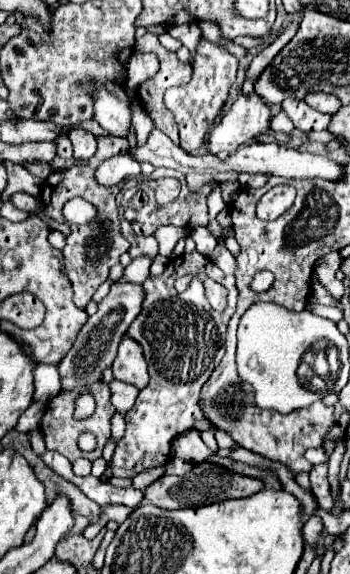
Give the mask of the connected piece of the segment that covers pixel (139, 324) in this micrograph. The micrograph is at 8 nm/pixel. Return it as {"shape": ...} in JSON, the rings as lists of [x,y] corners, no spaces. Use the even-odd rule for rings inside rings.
{"shape":[[[199,252],[177,256],[167,264],[161,276],[149,276],[143,282],[143,288],[147,290],[143,310],[129,326],[127,336],[141,344],[143,356],[149,364],[151,380],[147,388],[139,392],[131,412],[127,412],[127,432],[113,454],[111,470],[113,476],[121,478],[133,478],[147,468],[165,464],[171,456],[173,440],[183,430],[199,428],[200,431],[205,431],[211,428],[209,420],[203,418],[199,406],[199,392],[225,354],[227,322],[235,312],[238,300],[235,278],[225,276],[209,258],[201,256]],[[185,274],[207,274],[215,282],[223,284],[227,288],[225,312],[217,312],[211,308],[209,300],[205,298],[203,280],[197,276],[193,276],[185,292],[177,294],[173,282]]]}

